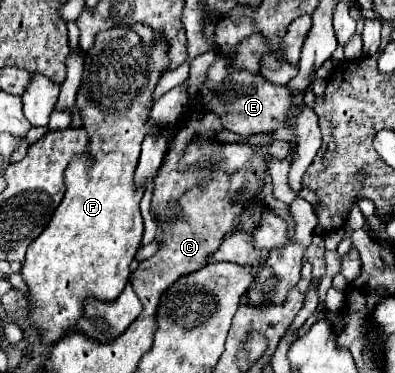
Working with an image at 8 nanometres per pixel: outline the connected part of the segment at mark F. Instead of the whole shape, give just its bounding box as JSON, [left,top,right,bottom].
[22,24,168,344]

